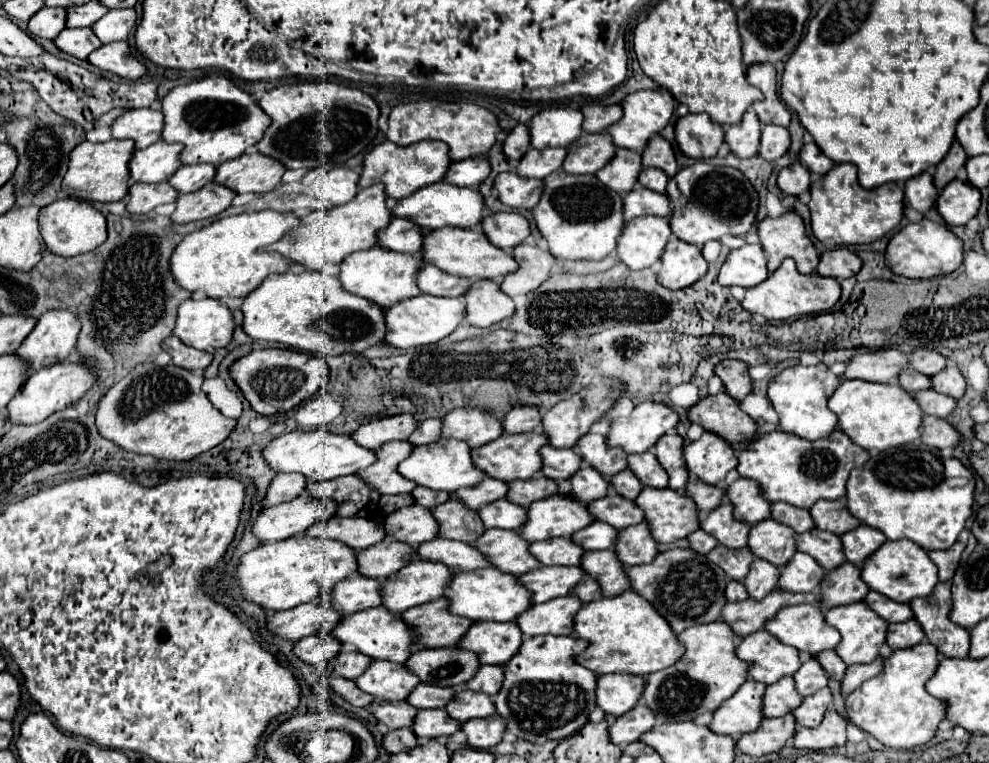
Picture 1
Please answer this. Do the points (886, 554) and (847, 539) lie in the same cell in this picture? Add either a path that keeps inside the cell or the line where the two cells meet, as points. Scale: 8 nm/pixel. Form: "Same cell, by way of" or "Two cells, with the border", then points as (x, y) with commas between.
Two cells, with the border (859, 567), (864, 563), (864, 560), (867, 560), (880, 546), (882, 546), (882, 544), (884, 544), (884, 542), (886, 542), (887, 539)

